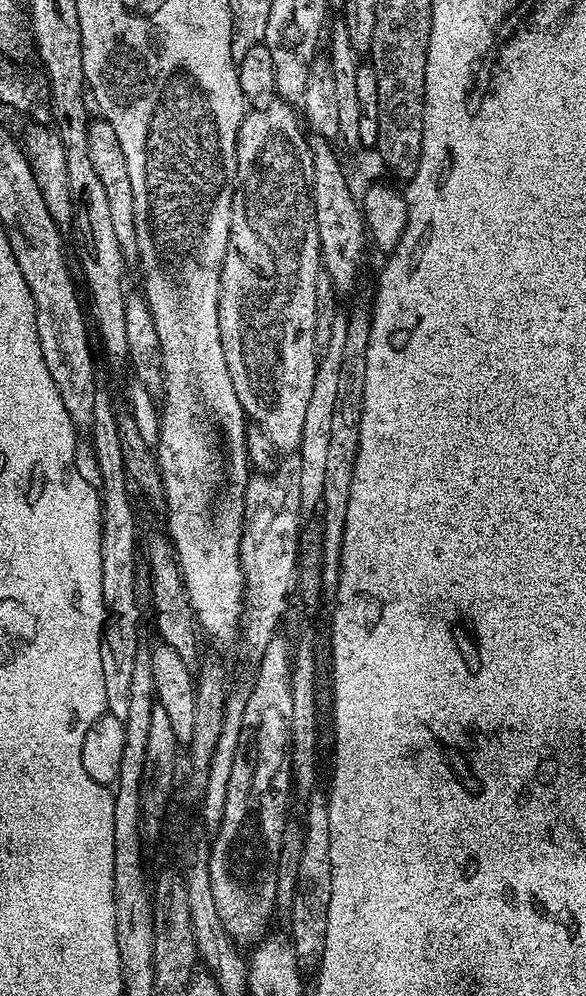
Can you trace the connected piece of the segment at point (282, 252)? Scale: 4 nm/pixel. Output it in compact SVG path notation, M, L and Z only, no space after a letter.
M275 103L253 107L256 108L253 112L252 109L245 111L236 135L236 193L232 199L228 249L220 275L218 318L234 394L238 394L238 402L242 402L245 417L260 423L263 439L277 453L292 454L302 442L306 406L314 387L313 369L317 354L313 317L322 263L312 197L314 166L310 140L308 136L304 137L305 129L298 116L296 121L292 113L295 112L293 105Z

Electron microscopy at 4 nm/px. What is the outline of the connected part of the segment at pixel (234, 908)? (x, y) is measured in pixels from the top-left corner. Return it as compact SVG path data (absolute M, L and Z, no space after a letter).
M277 634L276 636L270 638L270 646L266 646L266 650L262 658L260 659L259 664L255 667L254 672L256 672L256 681L253 682L252 688L249 687L247 689L248 697L246 698L246 708L245 713L242 717L242 732L241 737L238 739L238 748L237 753L234 757L234 766L233 770L231 771L230 775L230 782L229 782L229 790L226 793L226 804L225 809L222 815L222 822L221 826L217 831L214 833L214 839L211 841L210 844L210 853L208 857L208 865L210 866L210 890L214 890L214 907L218 909L218 918L222 918L222 926L228 932L228 937L232 939L233 944L237 946L245 946L244 944L251 945L253 942L259 942L264 939L265 936L269 935L270 928L268 928L268 923L271 922L272 916L274 917L274 913L276 912L275 906L275 887L278 886L278 860L279 860L279 852L280 847L282 846L283 840L283 830L284 830L284 823L286 821L286 815L284 815L284 811L288 808L288 799L291 796L294 796L294 785L292 782L292 757L290 755L290 745L292 743L292 735L290 734L290 718L294 714L294 694L292 693L292 660L293 660L293 653L290 651L290 644L288 648L288 640L283 634Z

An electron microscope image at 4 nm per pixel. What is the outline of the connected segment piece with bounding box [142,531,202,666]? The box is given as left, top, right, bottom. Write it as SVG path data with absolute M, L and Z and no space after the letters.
M163 531L156 532L145 544L143 541L142 552L143 555L144 552L148 555L146 571L150 577L152 612L156 615L156 626L160 630L159 639L173 647L178 654L182 654L182 662L186 662L189 666L195 665L202 656L201 637L198 635L196 616L192 612L188 591L184 588L184 579L180 573L180 566L176 562L171 541Z

